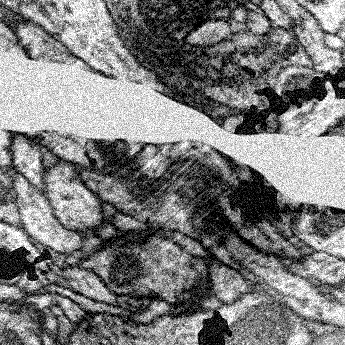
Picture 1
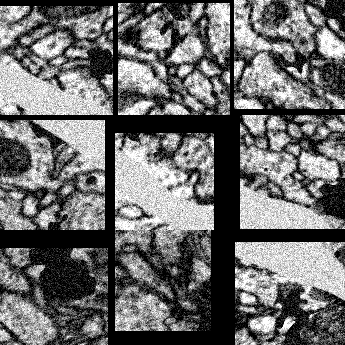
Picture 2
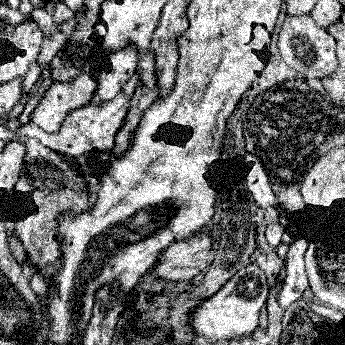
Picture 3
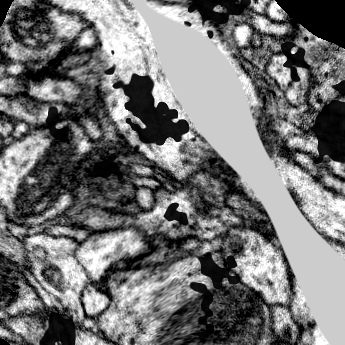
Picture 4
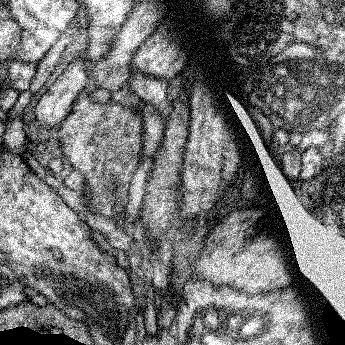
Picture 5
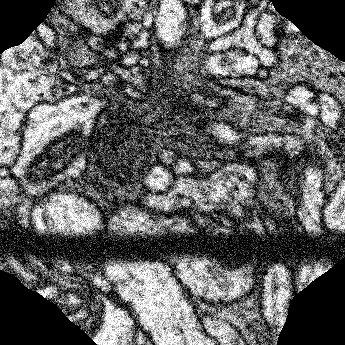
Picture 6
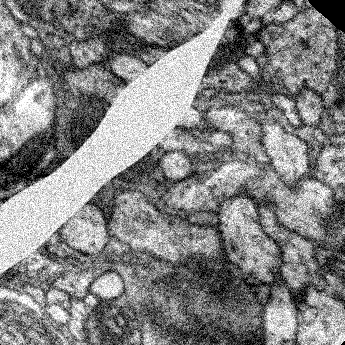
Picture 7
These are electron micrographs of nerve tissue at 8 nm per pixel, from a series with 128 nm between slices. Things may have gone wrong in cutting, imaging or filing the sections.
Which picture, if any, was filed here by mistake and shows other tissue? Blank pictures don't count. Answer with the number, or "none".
2

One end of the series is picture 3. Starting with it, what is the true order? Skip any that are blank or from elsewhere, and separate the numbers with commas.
3, 1, 5, 7, 6, 4

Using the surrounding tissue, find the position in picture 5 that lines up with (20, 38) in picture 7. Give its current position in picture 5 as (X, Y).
(160, 304)

